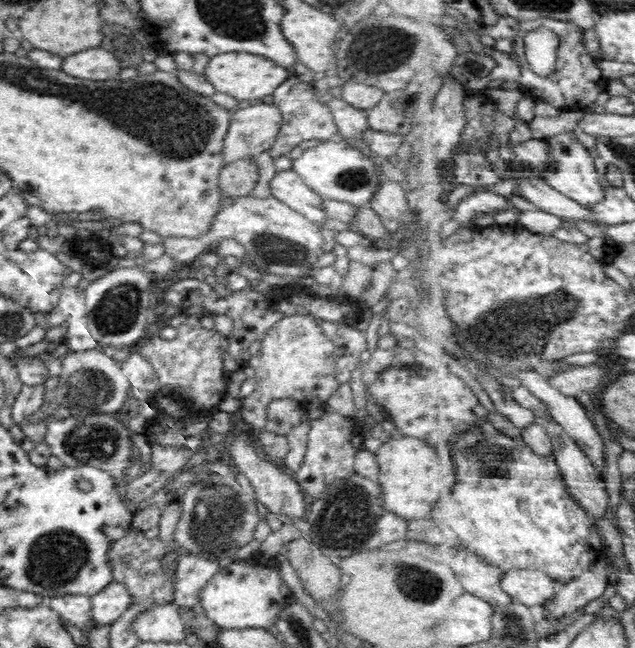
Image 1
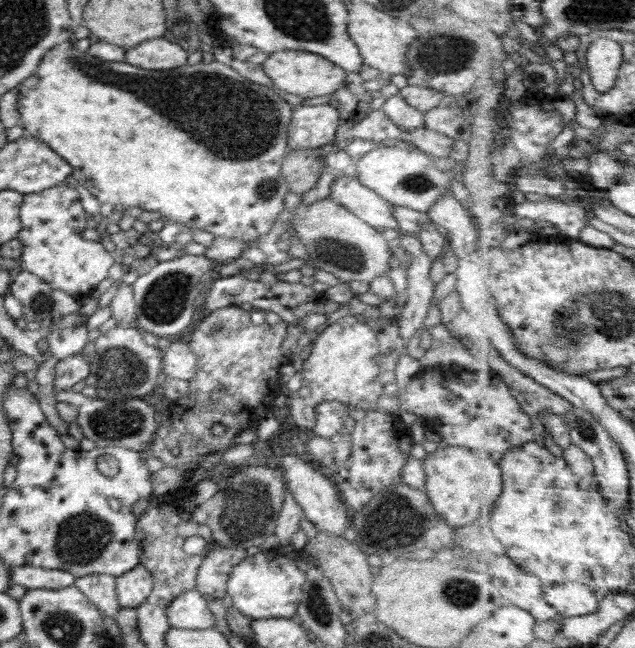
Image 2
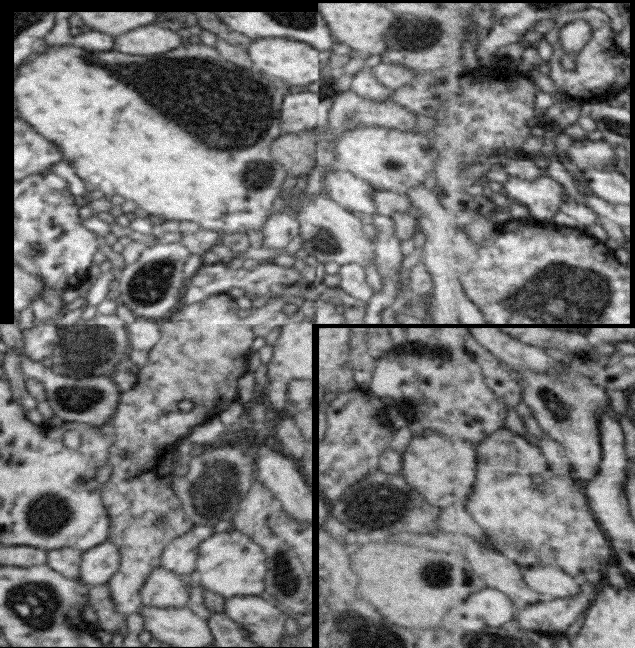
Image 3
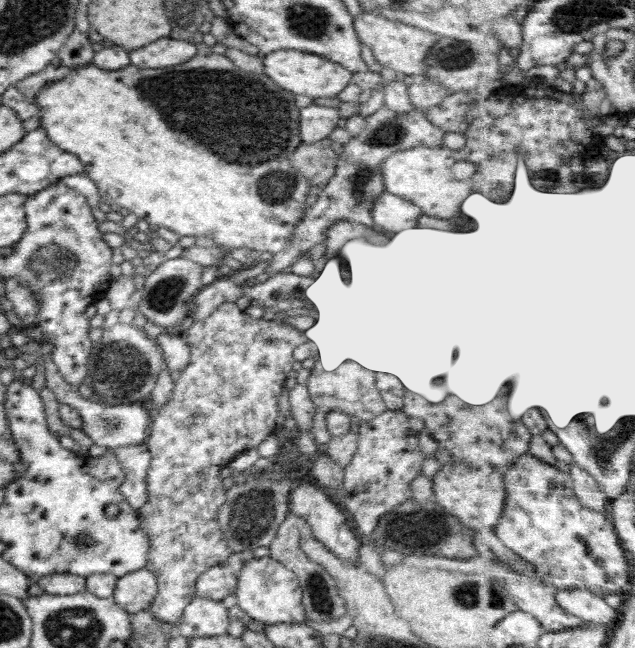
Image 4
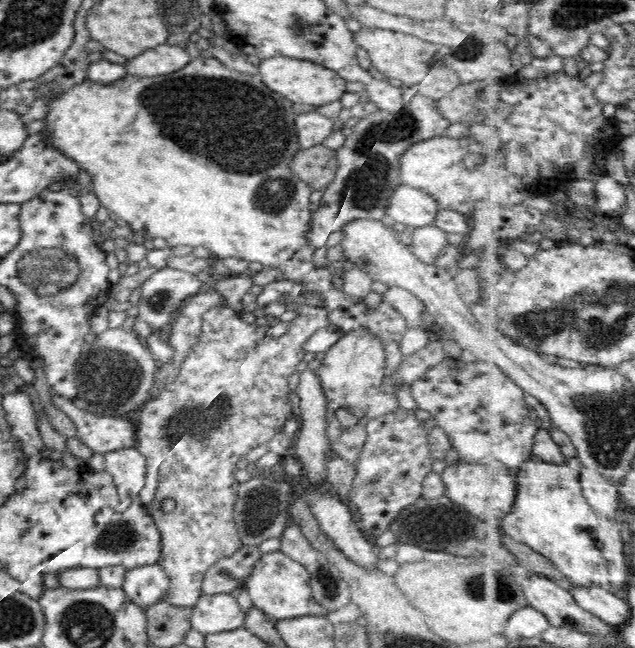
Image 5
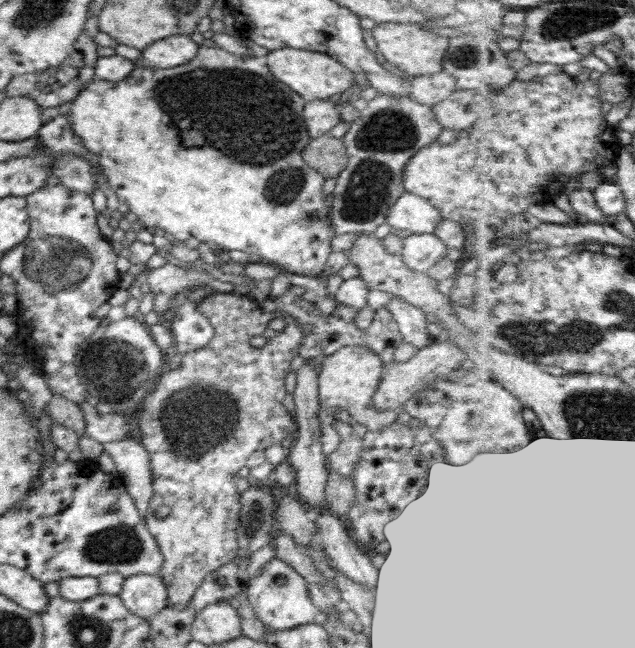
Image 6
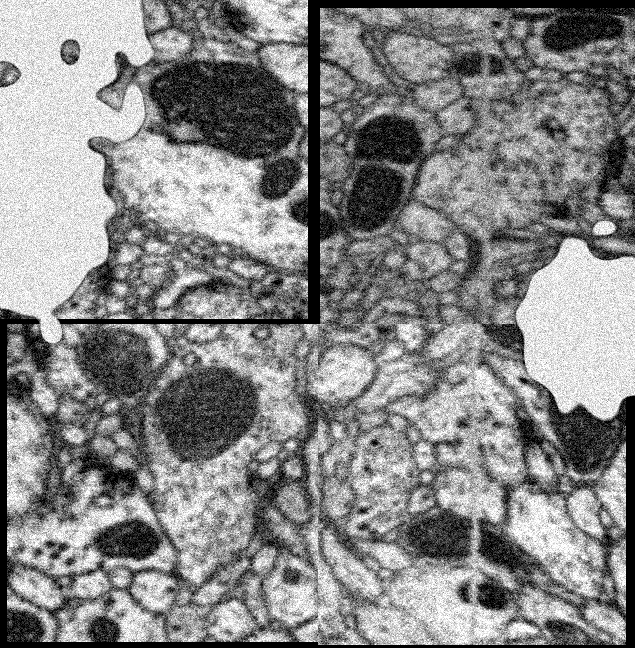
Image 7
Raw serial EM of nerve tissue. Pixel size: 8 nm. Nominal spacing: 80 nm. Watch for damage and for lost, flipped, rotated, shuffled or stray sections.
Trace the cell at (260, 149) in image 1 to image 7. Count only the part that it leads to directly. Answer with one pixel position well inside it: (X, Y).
(325, 124)

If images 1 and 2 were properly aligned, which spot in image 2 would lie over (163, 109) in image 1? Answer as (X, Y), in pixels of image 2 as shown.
(220, 104)

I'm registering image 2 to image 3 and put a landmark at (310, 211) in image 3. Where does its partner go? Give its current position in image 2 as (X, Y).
(324, 224)

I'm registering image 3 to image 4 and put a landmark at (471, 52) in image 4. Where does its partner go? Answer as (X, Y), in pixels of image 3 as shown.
(439, 31)

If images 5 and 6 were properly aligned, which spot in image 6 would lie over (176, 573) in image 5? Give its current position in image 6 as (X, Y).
(169, 581)

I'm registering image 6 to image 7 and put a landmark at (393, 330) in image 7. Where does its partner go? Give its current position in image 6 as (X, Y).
(403, 334)

